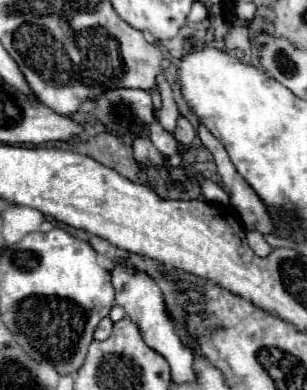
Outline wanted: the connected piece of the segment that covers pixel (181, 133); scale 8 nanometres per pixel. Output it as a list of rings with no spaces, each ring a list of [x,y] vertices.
[[[179,115],[179,119],[177,119],[177,129],[175,129],[175,139],[177,141],[181,141],[183,145],[191,145],[191,141],[195,139],[195,129],[193,129],[193,125],[183,117],[183,115]]]

